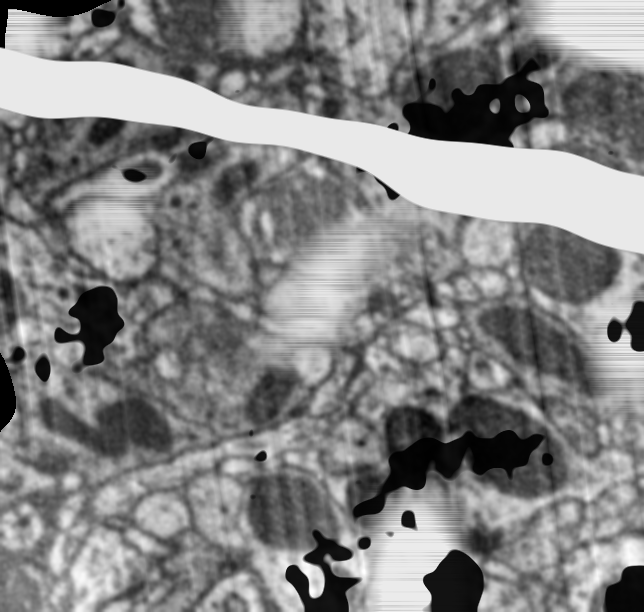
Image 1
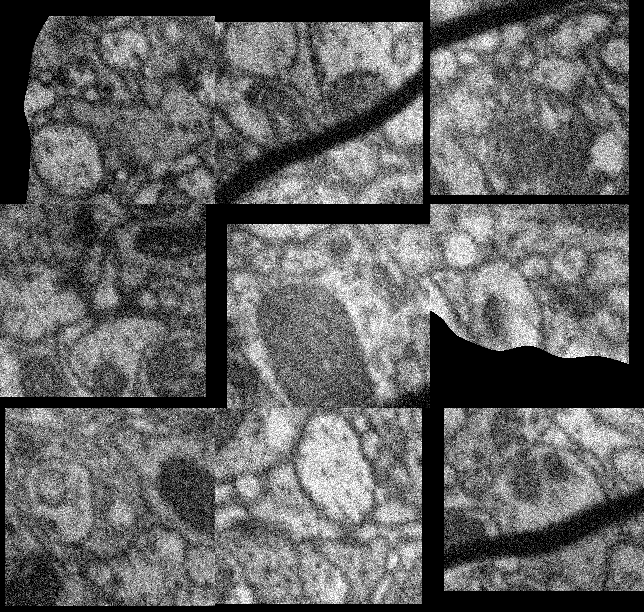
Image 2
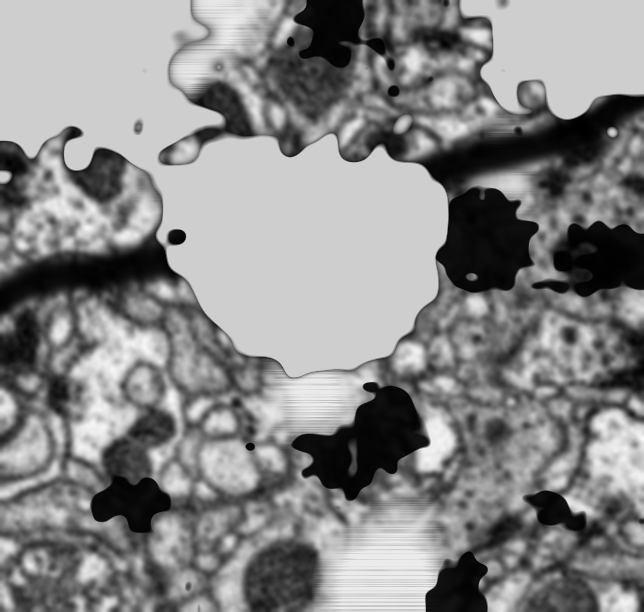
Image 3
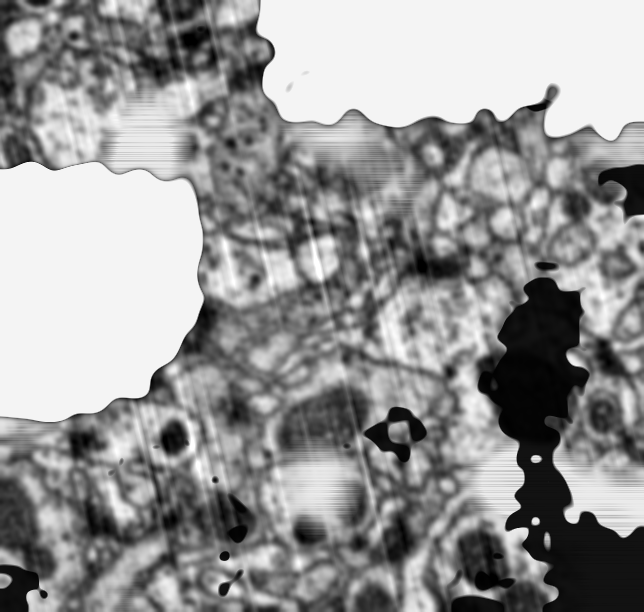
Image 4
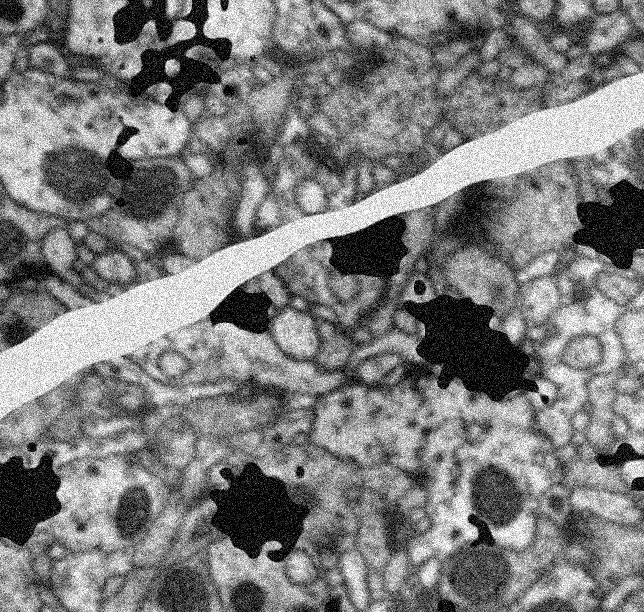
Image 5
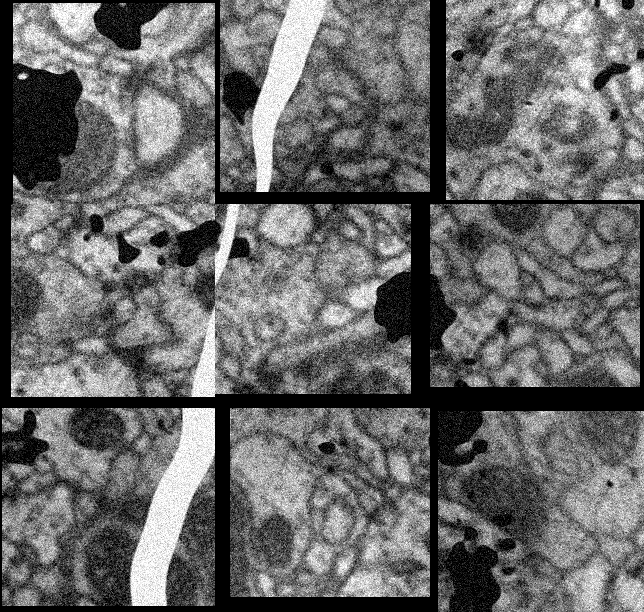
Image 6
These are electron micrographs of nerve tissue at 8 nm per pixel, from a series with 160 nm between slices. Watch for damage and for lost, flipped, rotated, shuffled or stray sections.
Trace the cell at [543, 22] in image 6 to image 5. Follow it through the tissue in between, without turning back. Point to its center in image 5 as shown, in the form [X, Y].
[522, 29]

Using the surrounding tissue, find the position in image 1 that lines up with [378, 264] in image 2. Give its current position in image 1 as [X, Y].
[492, 559]

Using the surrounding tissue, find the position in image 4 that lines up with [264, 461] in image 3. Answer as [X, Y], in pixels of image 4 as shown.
[462, 170]

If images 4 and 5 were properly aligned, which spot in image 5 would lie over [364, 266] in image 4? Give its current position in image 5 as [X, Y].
[339, 358]

